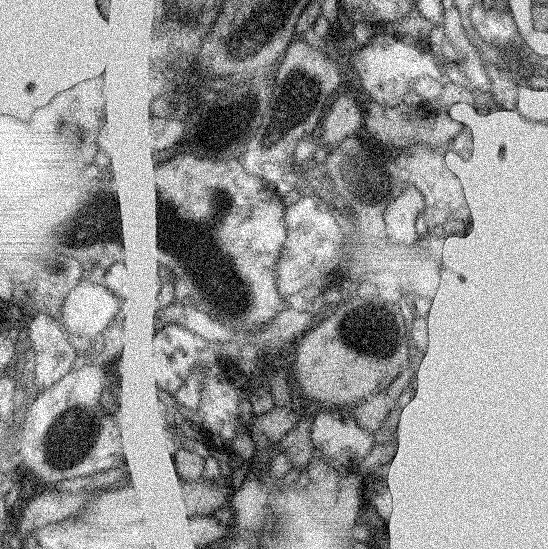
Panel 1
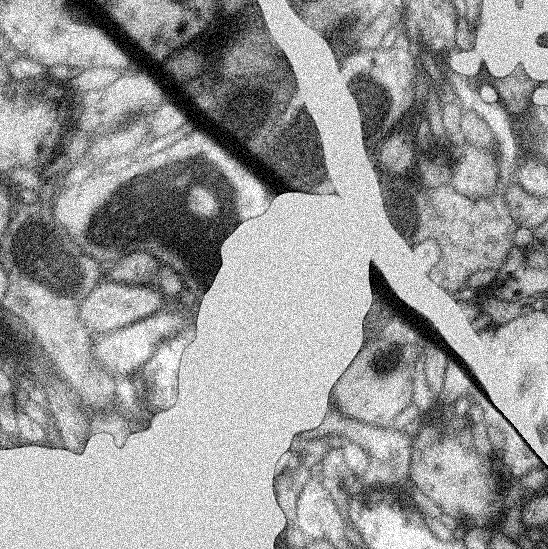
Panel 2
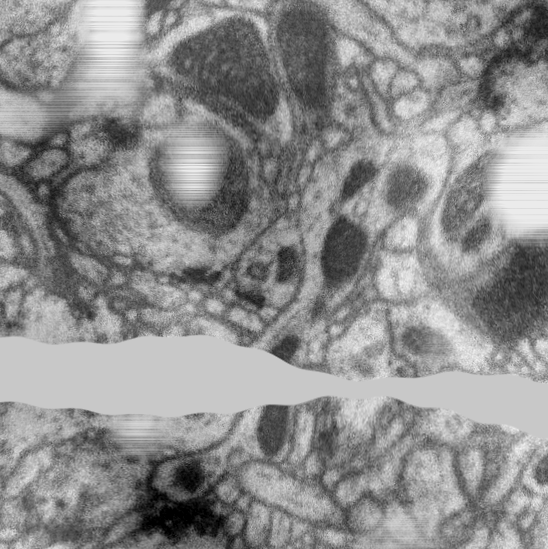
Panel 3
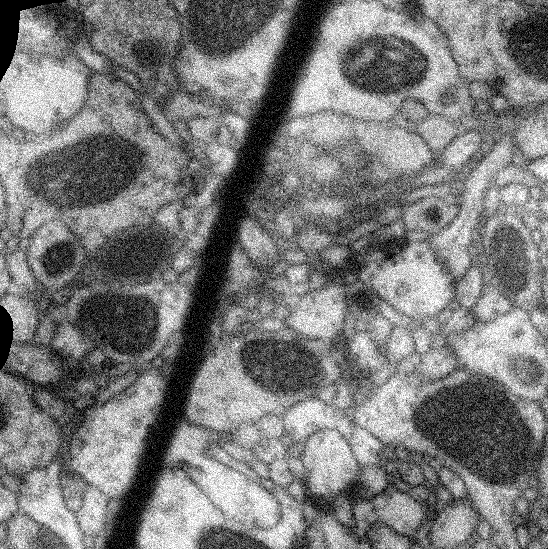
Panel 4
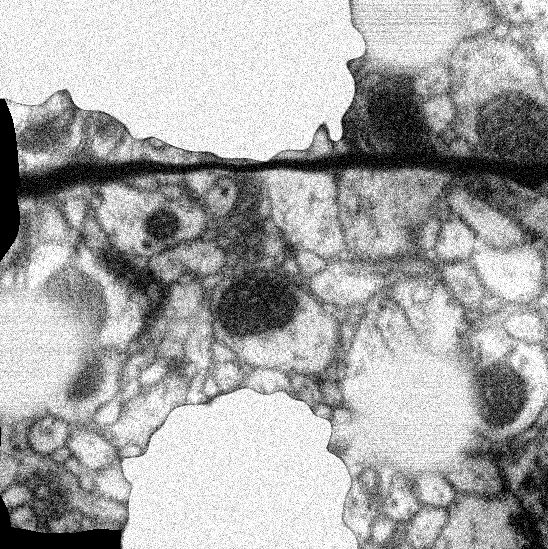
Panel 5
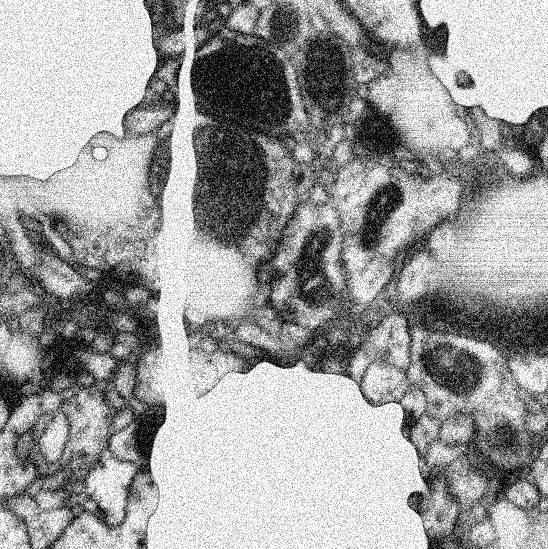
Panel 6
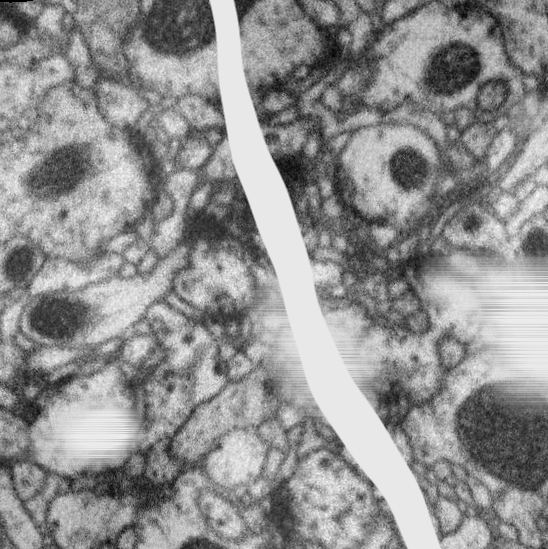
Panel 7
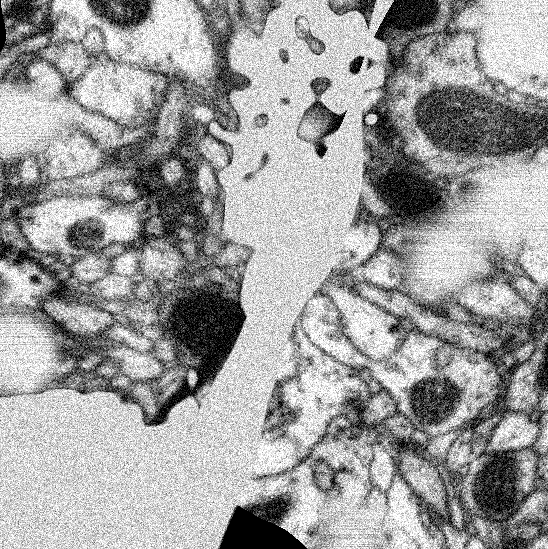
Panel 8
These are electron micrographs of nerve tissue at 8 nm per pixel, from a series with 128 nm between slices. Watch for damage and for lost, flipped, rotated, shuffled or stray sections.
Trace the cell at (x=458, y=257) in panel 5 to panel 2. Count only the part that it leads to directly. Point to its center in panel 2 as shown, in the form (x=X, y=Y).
(x=137, y=269)

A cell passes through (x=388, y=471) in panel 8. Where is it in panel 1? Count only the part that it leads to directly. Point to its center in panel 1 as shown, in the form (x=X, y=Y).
(x=200, y=533)

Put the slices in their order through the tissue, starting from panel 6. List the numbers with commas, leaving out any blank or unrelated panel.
6, 3, 2, 1, 5, 8, 4, 7

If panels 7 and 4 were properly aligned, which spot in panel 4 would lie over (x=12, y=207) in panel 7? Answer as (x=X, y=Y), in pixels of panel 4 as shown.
(x=39, y=207)

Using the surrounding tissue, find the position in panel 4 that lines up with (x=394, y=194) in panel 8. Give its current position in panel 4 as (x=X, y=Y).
(x=159, y=254)

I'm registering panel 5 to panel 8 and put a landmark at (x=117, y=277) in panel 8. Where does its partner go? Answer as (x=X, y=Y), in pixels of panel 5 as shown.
(x=188, y=282)

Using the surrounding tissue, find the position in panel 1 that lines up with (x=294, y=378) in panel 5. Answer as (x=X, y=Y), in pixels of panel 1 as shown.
(x=316, y=414)

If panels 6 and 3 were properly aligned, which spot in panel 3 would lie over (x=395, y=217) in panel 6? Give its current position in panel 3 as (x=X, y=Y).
(x=362, y=202)

